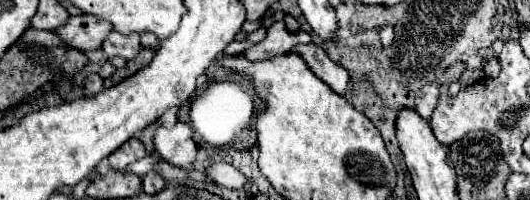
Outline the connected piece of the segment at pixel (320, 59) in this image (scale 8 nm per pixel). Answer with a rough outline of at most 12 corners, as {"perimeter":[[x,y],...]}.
{"perimeter":[[300,44],[288,54],[300,54],[322,82],[344,94],[348,72],[316,44]]}

